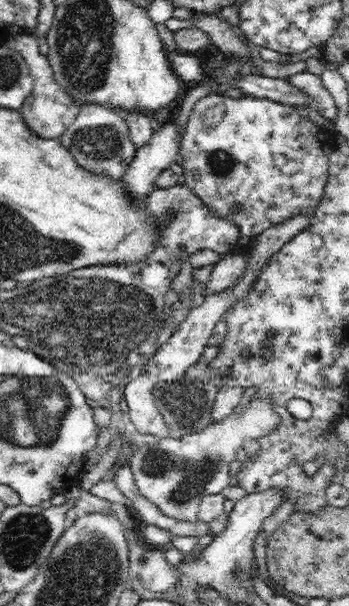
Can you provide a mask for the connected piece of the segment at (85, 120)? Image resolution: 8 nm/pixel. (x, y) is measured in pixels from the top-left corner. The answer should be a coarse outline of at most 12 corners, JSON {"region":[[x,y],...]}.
{"region":[[84,103],[60,139],[82,166],[124,178],[138,150],[124,110]]}

